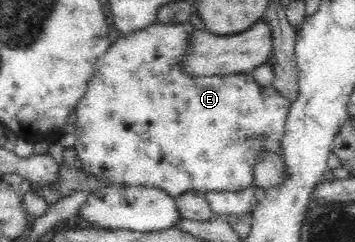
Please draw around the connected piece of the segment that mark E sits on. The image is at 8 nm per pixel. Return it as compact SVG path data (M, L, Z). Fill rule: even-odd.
M190 21L184 24L154 22L154 24L150 24L150 26L142 28L142 30L134 30L130 34L119 34L114 44L111 44L108 50L97 60L84 96L77 102L74 110L77 114L77 121L73 124L76 136L74 147L77 153L77 160L80 161L84 173L117 185L162 188L169 196L176 199L189 191L204 194L212 191L241 192L246 188L254 187L253 171L257 164L257 158L266 152L282 156L282 145L280 144L282 144L282 136L284 136L285 132L286 118L293 102L282 96L272 85L262 87L256 84L251 74L190 76L189 73L181 70L181 60L187 53L187 48L191 41L191 32L194 29Z

